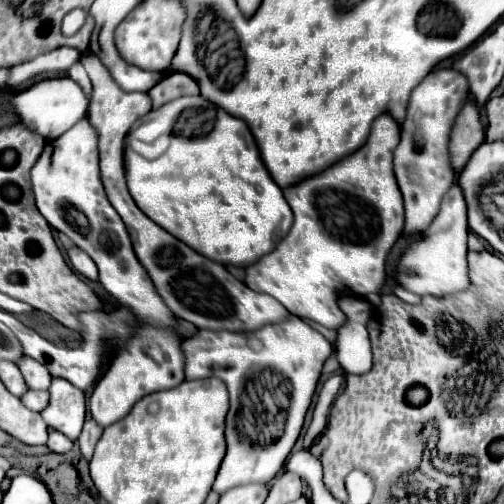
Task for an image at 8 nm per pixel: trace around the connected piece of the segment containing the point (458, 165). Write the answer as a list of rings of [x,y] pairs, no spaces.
[[[467,102],[467,108],[459,114],[455,122],[455,132],[451,134],[451,162],[455,172],[461,172],[475,148],[483,142],[483,126],[479,120],[479,108]]]

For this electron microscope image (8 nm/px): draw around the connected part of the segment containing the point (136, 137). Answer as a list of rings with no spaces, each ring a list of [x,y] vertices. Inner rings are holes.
[[[181,96],[165,104],[163,108],[151,110],[131,128],[125,137],[124,147],[125,178],[135,204],[153,222],[157,222],[169,234],[185,242],[195,252],[207,256],[209,260],[217,260],[219,264],[249,266],[263,254],[271,252],[277,246],[277,242],[291,230],[293,212],[287,200],[283,198],[281,188],[273,182],[271,174],[267,172],[247,124],[227,114],[223,108],[215,108],[215,104],[211,104],[203,96]]]

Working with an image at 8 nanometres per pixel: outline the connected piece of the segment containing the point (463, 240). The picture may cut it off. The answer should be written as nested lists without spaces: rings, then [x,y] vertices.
[[[457,184],[451,186],[441,202],[439,214],[433,218],[429,228],[417,236],[401,254],[395,268],[395,282],[417,296],[445,298],[469,288],[469,268],[467,268],[467,204]]]

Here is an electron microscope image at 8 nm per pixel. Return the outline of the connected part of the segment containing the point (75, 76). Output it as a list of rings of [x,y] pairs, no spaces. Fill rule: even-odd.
[[[81,61],[75,62],[71,68],[67,71],[67,76],[76,81],[84,90],[89,101],[91,100],[92,84],[85,71],[85,68],[81,64]]]

